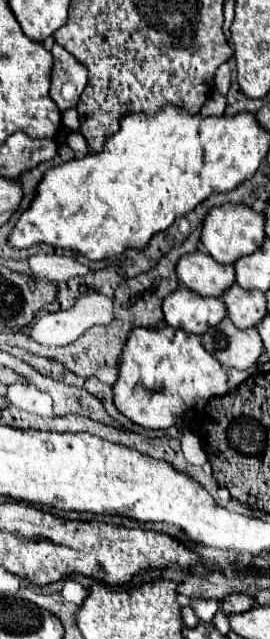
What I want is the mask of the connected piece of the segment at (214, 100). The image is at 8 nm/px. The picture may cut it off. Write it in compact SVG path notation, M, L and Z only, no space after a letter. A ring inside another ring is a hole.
M214 90L209 95L205 105L202 107L200 115L203 115L203 117L221 116L225 112L225 107L226 97Z

